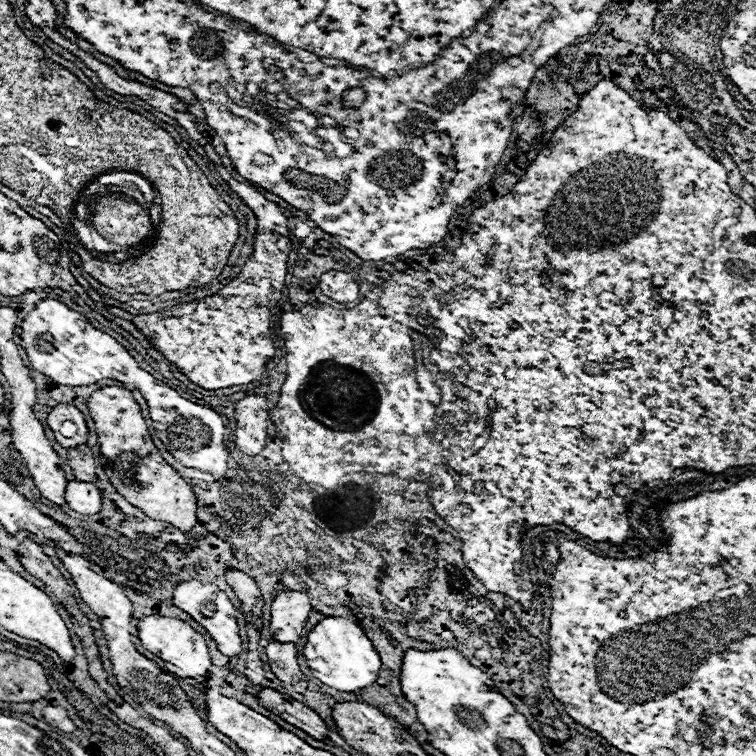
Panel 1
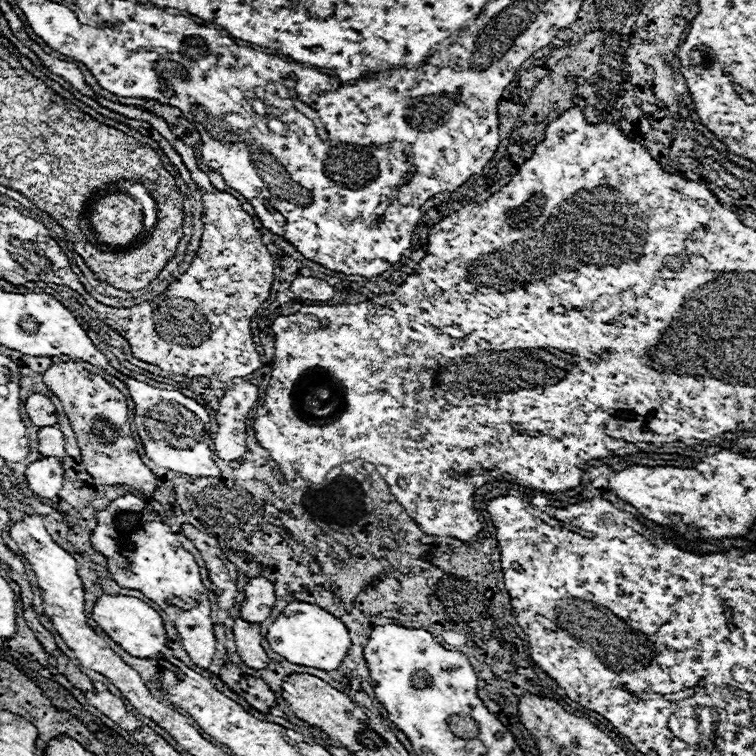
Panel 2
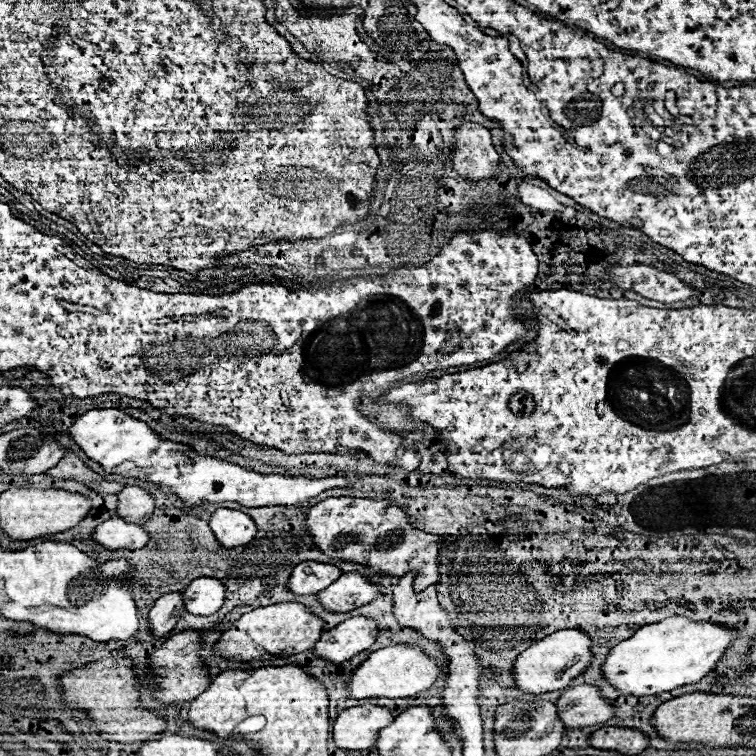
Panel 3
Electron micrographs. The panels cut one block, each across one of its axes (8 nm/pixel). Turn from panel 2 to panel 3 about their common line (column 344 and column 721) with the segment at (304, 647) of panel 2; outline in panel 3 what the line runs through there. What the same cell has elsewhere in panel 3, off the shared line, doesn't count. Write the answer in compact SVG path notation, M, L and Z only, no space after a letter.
M672 616L672 618L666 618L662 622L642 626L630 638L618 642L608 652L608 656L600 664L600 668L602 668L602 674L604 674L606 682L612 688L620 690L622 696L650 696L650 694L670 692L674 688L680 688L680 686L686 686L686 684L694 684L696 680L702 680L716 666L716 662L722 658L726 646L732 640L736 640L736 632L732 632L724 626L710 624L710 622L692 622L692 620L682 618L682 616Z

